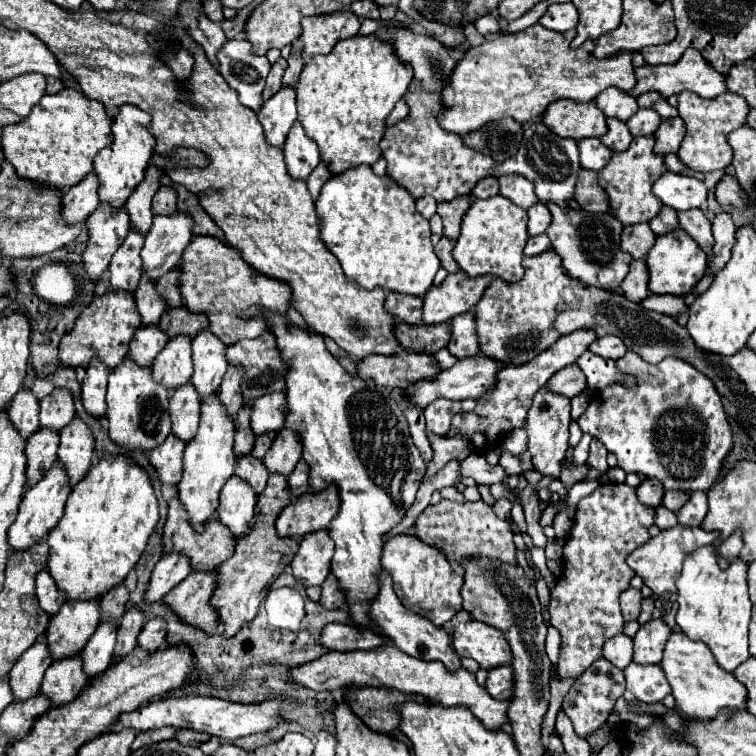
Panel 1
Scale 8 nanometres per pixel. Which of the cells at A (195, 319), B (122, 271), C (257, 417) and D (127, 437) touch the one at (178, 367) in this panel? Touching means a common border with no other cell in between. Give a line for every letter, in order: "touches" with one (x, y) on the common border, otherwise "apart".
A: touches (182, 334)
B: apart
C: apart
D: touches (159, 381)

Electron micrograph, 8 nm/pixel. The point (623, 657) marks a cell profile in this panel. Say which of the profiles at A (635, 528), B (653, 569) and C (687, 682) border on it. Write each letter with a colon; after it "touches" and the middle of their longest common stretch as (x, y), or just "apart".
A: touches (607, 640)
B: apart
C: apart

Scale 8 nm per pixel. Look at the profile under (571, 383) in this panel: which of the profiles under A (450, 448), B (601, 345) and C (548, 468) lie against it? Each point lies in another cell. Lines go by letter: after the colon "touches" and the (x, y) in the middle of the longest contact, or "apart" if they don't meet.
A: apart
B: apart
C: touches (556, 393)

